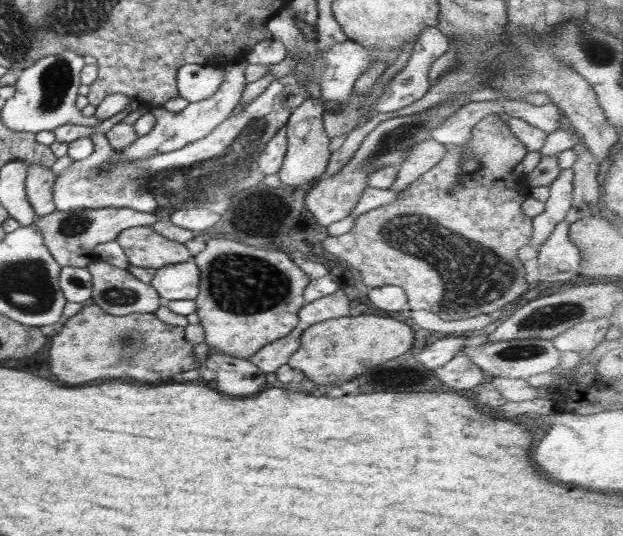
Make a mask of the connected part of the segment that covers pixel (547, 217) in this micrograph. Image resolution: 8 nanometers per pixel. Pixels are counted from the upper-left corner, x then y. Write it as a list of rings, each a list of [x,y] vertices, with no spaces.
[[[572,168],[562,169],[549,185],[549,198],[545,202],[544,211],[531,218],[534,228],[528,244],[534,249],[538,249],[539,245],[546,241],[557,223],[565,220],[573,202],[573,179]]]

